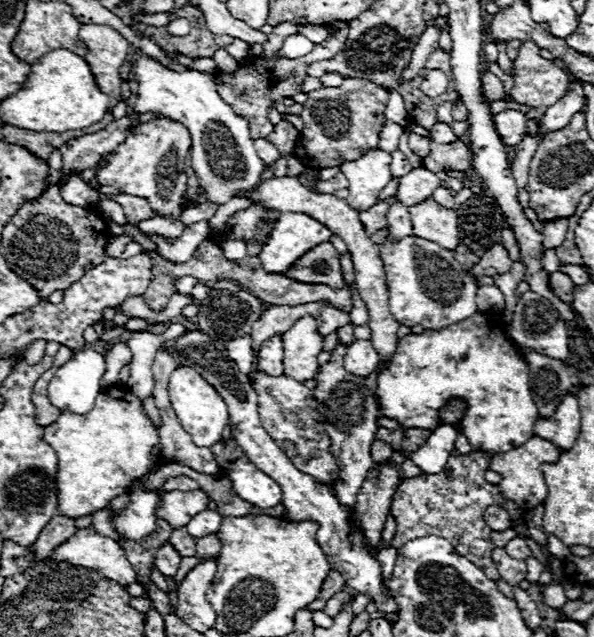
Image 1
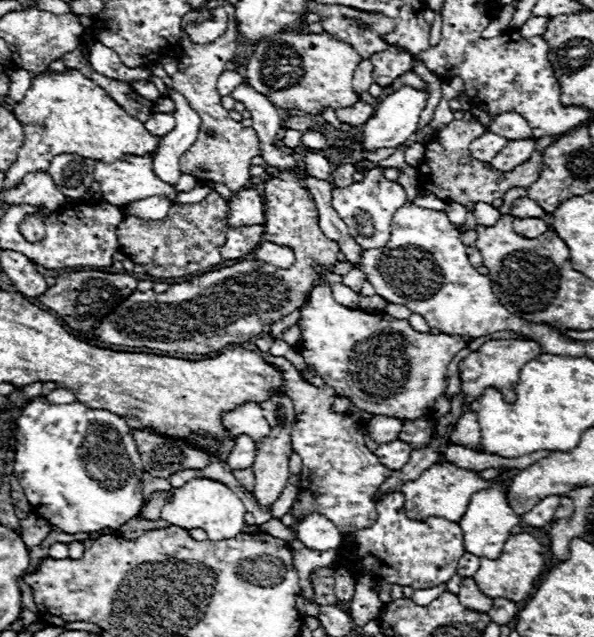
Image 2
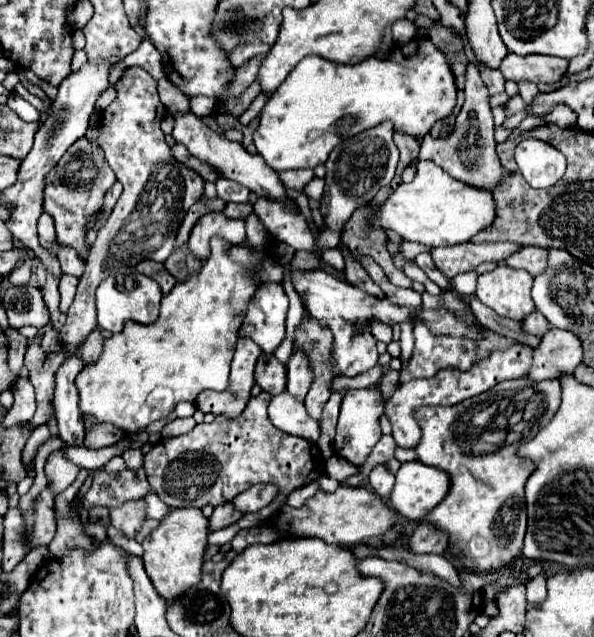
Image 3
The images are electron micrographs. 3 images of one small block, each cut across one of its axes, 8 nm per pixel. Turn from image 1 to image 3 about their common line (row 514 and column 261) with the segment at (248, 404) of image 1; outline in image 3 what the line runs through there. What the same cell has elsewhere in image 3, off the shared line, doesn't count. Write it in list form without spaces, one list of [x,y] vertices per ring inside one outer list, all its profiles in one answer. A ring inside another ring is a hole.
[[[266,282],[258,288],[254,300],[248,304],[246,318],[244,318],[244,324],[242,324],[238,334],[244,336],[244,338],[252,338],[266,354],[274,354],[276,348],[286,338],[286,326],[284,326],[286,314],[288,314],[288,296],[286,296],[282,284]]]

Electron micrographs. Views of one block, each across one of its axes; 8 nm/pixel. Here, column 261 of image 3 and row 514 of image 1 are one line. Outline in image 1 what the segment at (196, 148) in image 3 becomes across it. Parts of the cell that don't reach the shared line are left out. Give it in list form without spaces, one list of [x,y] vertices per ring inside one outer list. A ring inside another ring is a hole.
[[[200,490],[196,492],[160,492],[160,508],[156,516],[166,520],[174,530],[188,524],[196,514],[208,508],[208,496]]]

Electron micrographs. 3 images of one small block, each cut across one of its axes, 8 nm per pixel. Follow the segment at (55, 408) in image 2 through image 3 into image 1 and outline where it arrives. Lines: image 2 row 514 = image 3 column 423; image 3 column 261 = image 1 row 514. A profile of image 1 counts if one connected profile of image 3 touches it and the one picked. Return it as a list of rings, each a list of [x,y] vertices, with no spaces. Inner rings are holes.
[[[138,486],[130,490],[130,504],[124,508],[122,514],[114,514],[114,526],[120,532],[120,538],[142,540],[156,528],[156,502],[158,490],[146,492]]]

